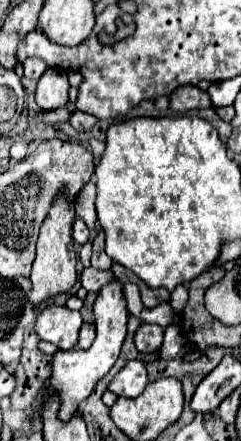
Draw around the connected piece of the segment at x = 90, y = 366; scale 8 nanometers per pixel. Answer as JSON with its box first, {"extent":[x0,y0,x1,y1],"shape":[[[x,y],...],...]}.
{"extent":[43,278,127,420],"shape":[[[113,278],[111,282],[107,282],[95,298],[93,304],[93,314],[95,314],[95,326],[97,326],[97,338],[93,340],[89,350],[59,350],[53,358],[53,374],[51,380],[47,382],[43,394],[51,394],[57,392],[61,396],[61,410],[59,410],[59,418],[61,420],[69,420],[71,414],[79,408],[79,404],[93,392],[95,384],[99,378],[103,378],[109,368],[115,364],[121,344],[125,340],[125,332],[127,332],[127,300],[123,294],[123,284]]]}

